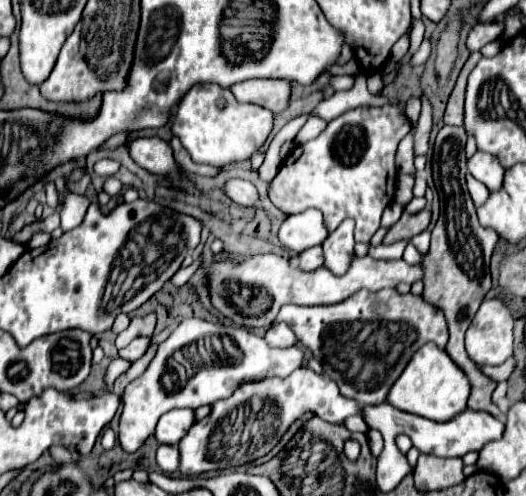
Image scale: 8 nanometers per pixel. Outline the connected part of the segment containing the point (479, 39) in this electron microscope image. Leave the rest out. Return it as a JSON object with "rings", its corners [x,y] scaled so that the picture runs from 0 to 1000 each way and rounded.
{"rings":[[[933,44],[933,48],[907,48],[888,81],[884,81],[884,93],[892,97],[892,105],[907,105],[914,93],[922,93],[926,85],[937,85],[952,73],[956,65],[956,48],[945,48],[945,44]]]}

